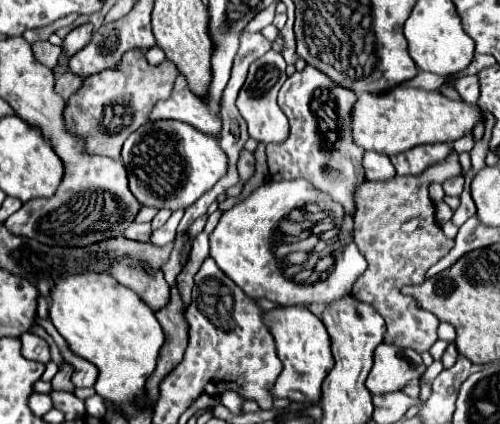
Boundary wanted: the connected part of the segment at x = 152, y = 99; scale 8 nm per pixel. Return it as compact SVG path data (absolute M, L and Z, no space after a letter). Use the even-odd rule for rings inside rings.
M127 50L115 68L93 74L67 100L67 108L63 112L63 118L67 122L65 126L71 134L77 134L85 142L85 150L89 154L119 158L123 142L131 132L135 132L149 120L155 102L171 96L177 74L179 72L175 64L169 60L153 66L147 62L143 50Z

